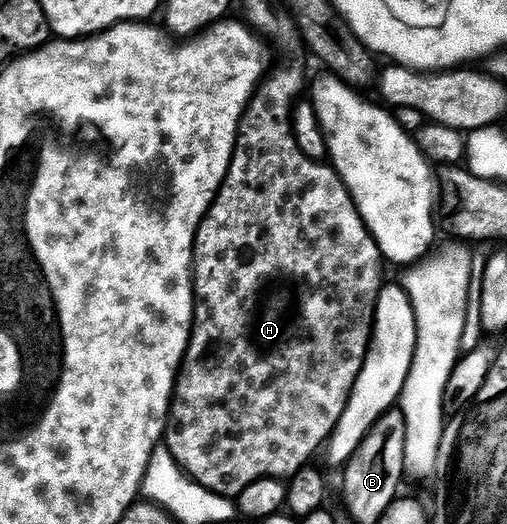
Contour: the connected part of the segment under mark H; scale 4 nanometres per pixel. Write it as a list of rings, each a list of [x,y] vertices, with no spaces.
[[[285,68],[282,72],[277,72],[272,76],[273,73],[258,87],[249,100],[249,106],[245,109],[245,114],[241,117],[241,124],[237,127],[237,147],[233,149],[231,166],[227,170],[225,181],[219,190],[217,200],[210,206],[209,212],[203,218],[203,222],[197,231],[195,246],[193,247],[193,294],[195,297],[193,306],[193,334],[189,337],[189,345],[181,362],[181,370],[177,373],[177,384],[173,387],[173,399],[169,405],[169,423],[165,425],[165,435],[163,437],[164,447],[169,449],[169,452],[175,458],[175,462],[185,471],[187,476],[192,478],[199,486],[203,486],[220,496],[228,496],[230,498],[237,497],[243,490],[247,490],[247,486],[251,486],[251,482],[262,480],[264,476],[272,476],[274,478],[294,476],[300,468],[306,467],[312,461],[309,459],[317,451],[320,453],[326,447],[329,435],[335,430],[339,418],[343,418],[343,410],[347,406],[351,390],[359,378],[359,370],[363,370],[365,355],[369,352],[369,341],[373,338],[373,315],[377,309],[377,299],[383,287],[383,279],[381,280],[383,257],[377,245],[377,239],[369,233],[369,228],[363,222],[363,218],[359,214],[359,210],[355,206],[347,186],[341,181],[341,175],[335,171],[332,163],[307,158],[307,154],[303,150],[299,150],[299,146],[293,137],[291,113],[295,101],[302,95],[301,87],[305,84],[304,74],[297,68]]]

